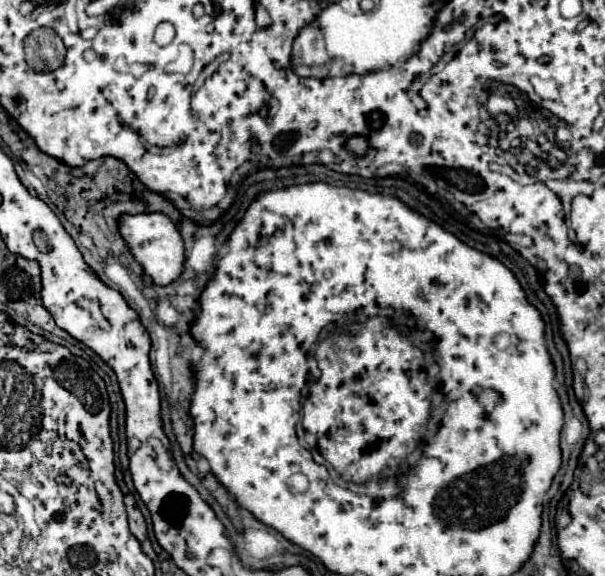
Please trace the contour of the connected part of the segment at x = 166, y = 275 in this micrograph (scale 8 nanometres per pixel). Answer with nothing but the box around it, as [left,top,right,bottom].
[119,212,185,286]

